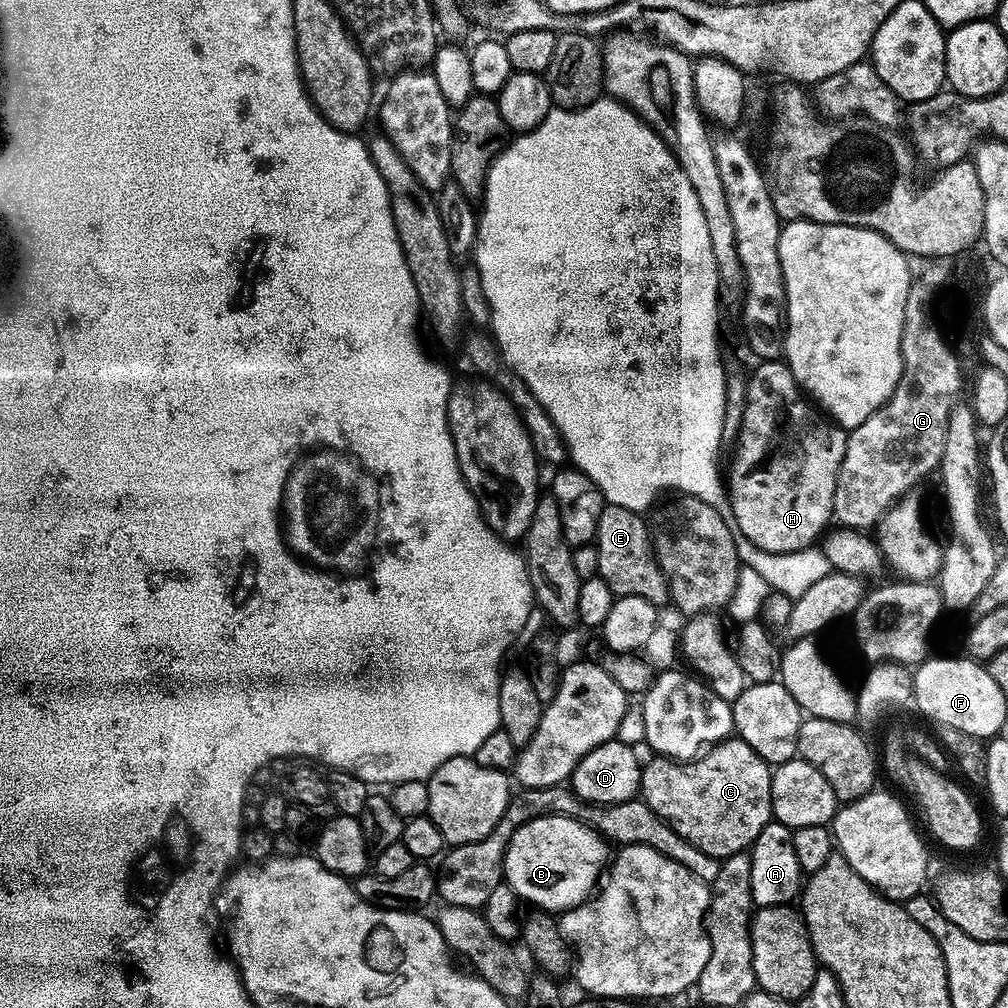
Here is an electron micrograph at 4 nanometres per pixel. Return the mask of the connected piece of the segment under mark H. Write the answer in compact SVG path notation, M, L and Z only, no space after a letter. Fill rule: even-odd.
M768 358L757 364L760 365L753 372L751 369L748 376L748 398L754 398L760 404L764 404L764 400L768 398L768 400L774 400L774 404L768 402L768 406L774 406L774 410L786 408L784 426L788 426L786 430L792 438L792 444L796 444L796 448L790 444L790 450L794 450L794 454L784 466L788 470L786 474L788 476L792 474L798 480L778 480L776 490L772 488L772 492L752 490L750 480L742 478L742 464L748 464L748 462L739 460L733 455L728 476L726 472L726 488L734 488L734 494L728 494L728 501L731 502L734 515L738 518L739 529L749 538L754 547L770 552L802 551L813 547L825 535L833 519L834 490L838 482L838 470L846 454L848 432L827 415L818 416L817 409L806 399L805 393L797 384L787 363L776 358ZM786 414L788 418L794 418L794 422L788 420L786 424ZM802 424L808 428L802 428Z

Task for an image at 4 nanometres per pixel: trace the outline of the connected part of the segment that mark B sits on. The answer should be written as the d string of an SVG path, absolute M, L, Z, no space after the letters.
M538 816L512 832L504 855L503 875L519 899L526 899L550 914L567 912L591 897L592 886L609 863L608 848L609 843L599 832L576 819Z

